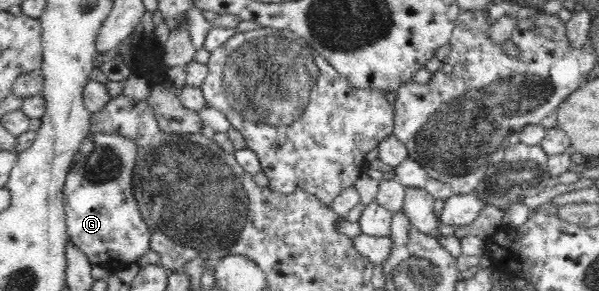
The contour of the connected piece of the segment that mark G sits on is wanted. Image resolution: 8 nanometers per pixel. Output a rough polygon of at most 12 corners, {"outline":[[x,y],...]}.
{"outline":[[83,142],[63,187],[69,241],[118,272],[150,251],[137,145]]}

